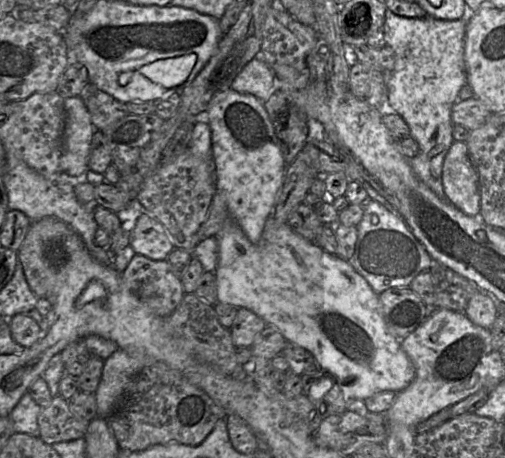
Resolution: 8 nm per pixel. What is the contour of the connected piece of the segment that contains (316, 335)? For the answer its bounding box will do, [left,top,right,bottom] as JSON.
[214,215,413,400]

